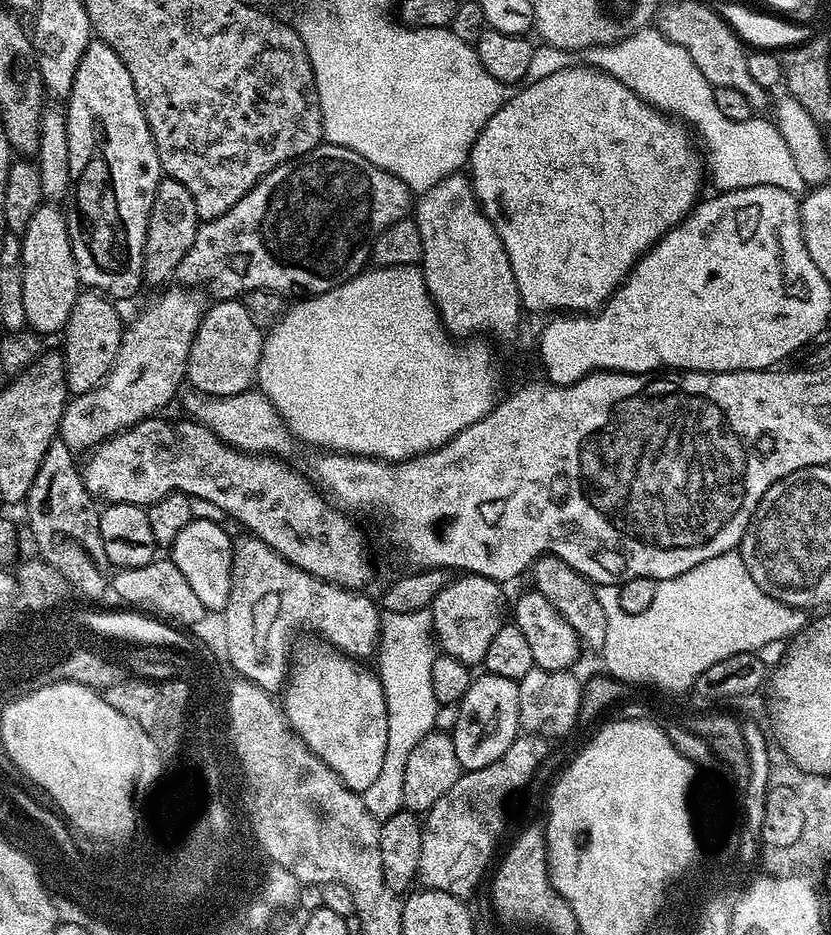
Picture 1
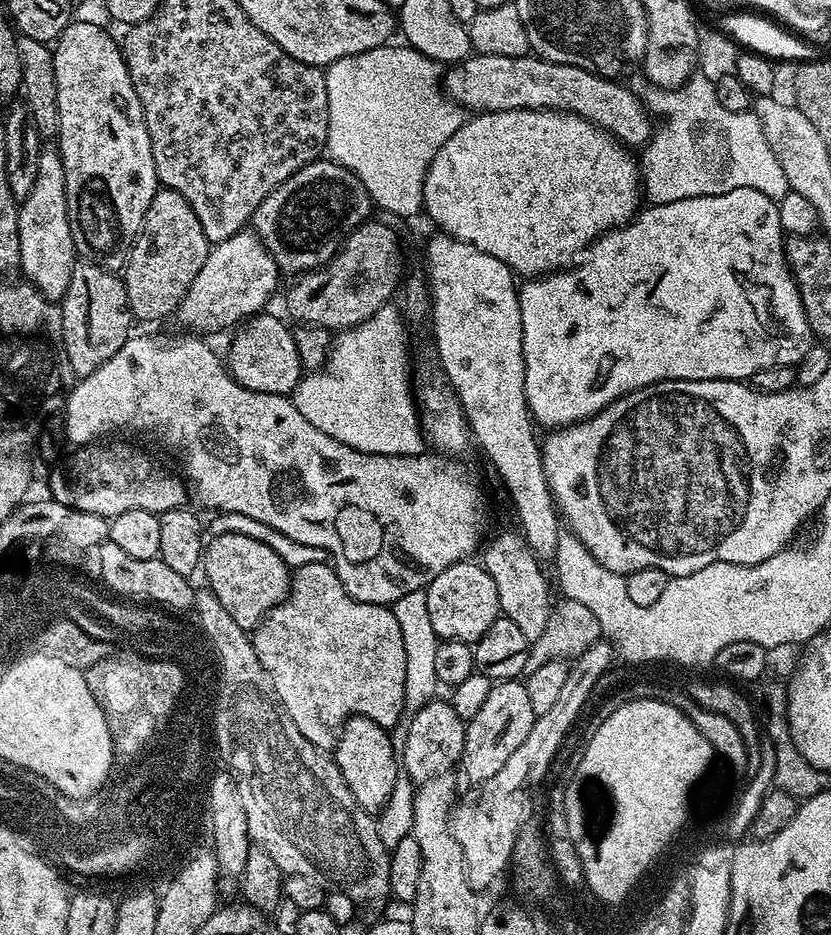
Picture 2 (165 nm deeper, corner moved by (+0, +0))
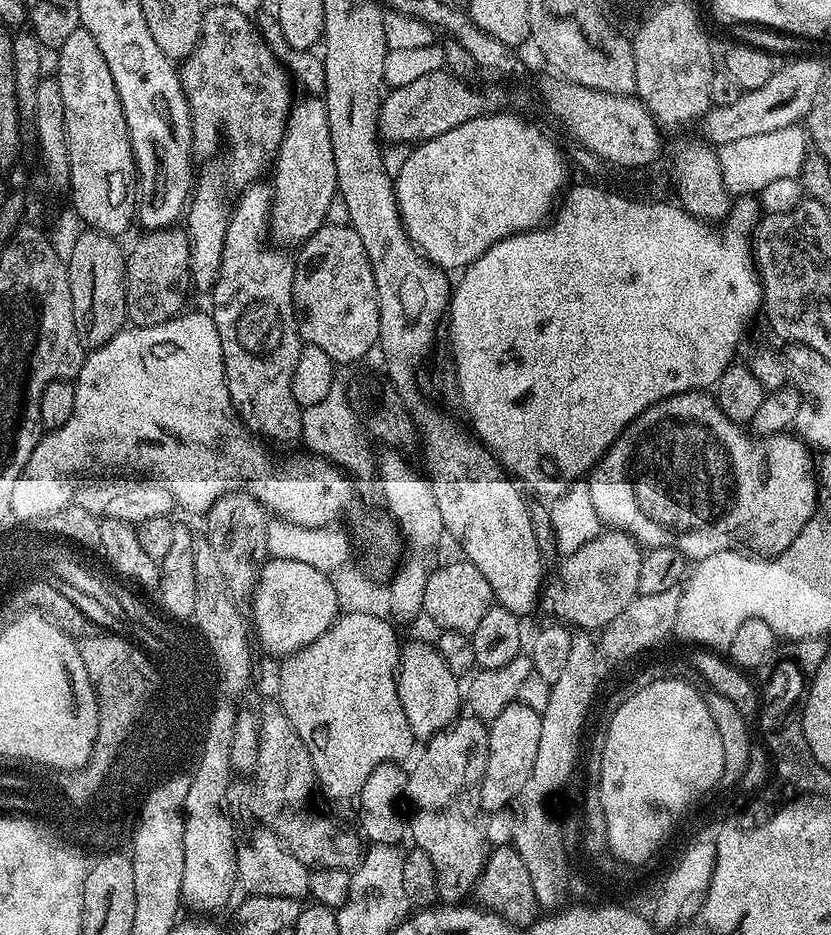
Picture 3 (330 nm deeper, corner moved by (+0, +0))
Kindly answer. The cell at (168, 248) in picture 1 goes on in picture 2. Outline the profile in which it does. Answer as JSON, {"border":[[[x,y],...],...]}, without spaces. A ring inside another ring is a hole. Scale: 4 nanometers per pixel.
{"border":[[[157,187],[144,215],[143,229],[132,243],[132,251],[128,253],[122,272],[128,309],[133,317],[137,321],[171,317],[190,290],[194,278],[198,278],[209,247],[202,222],[198,222],[198,214],[194,214],[190,202],[174,190]]]}

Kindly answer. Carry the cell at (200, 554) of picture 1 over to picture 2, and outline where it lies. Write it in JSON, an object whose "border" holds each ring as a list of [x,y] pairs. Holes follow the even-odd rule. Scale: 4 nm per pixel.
{"border":[[[239,530],[224,532],[207,545],[202,557],[202,576],[208,579],[207,587],[226,606],[230,618],[246,630],[254,630],[272,608],[285,600],[292,586],[293,573],[279,552],[270,550],[258,538],[246,538]]]}

